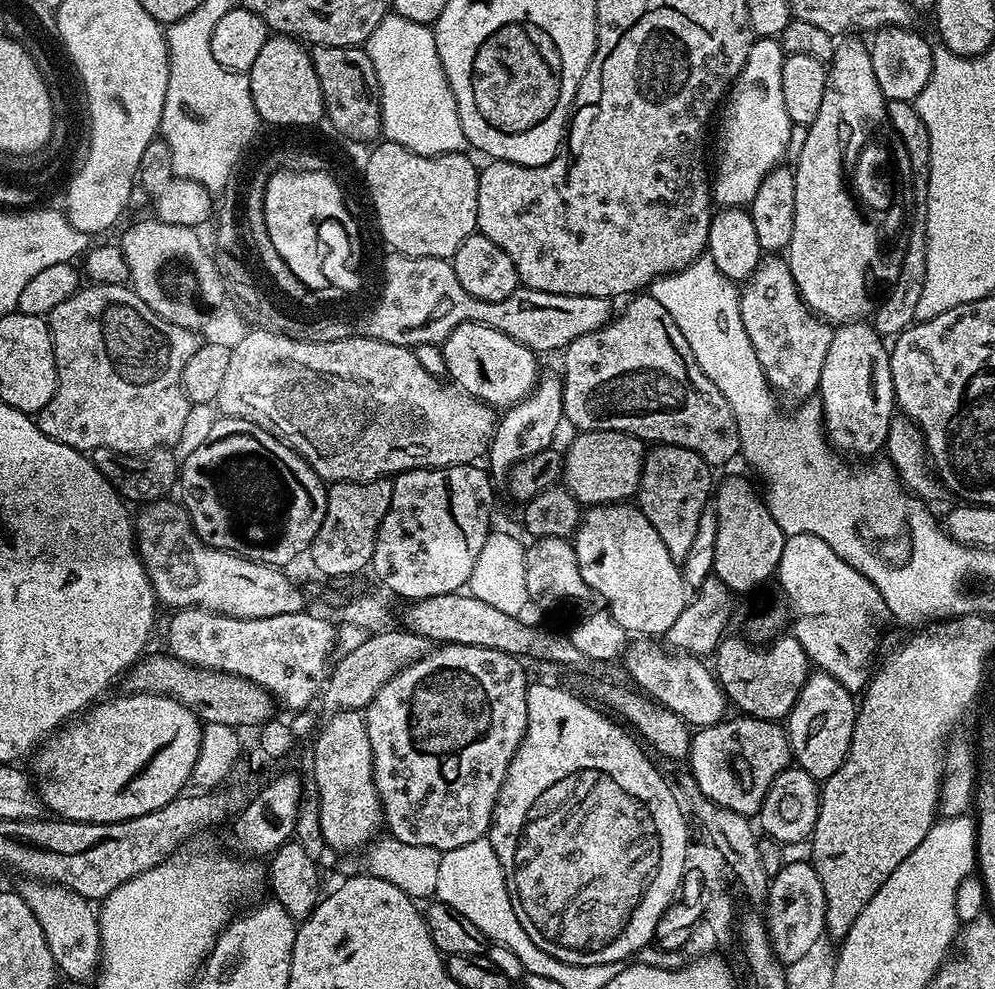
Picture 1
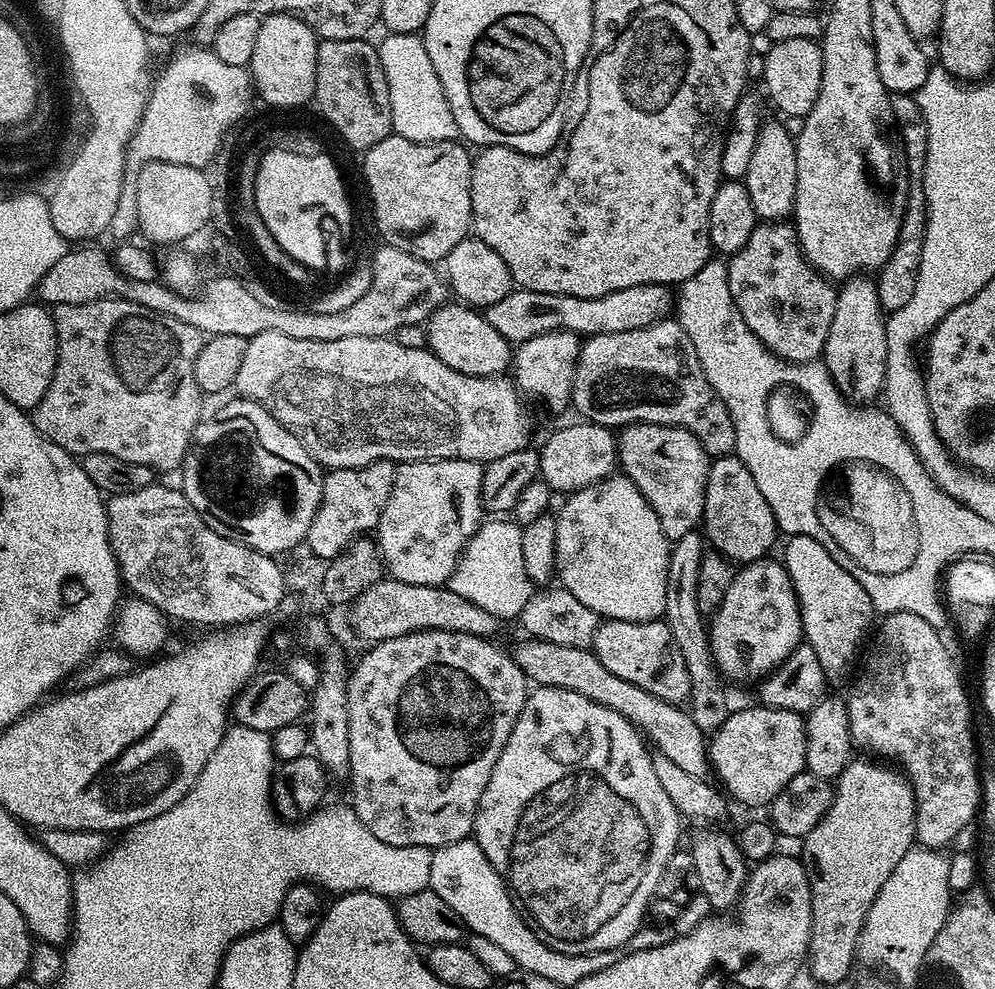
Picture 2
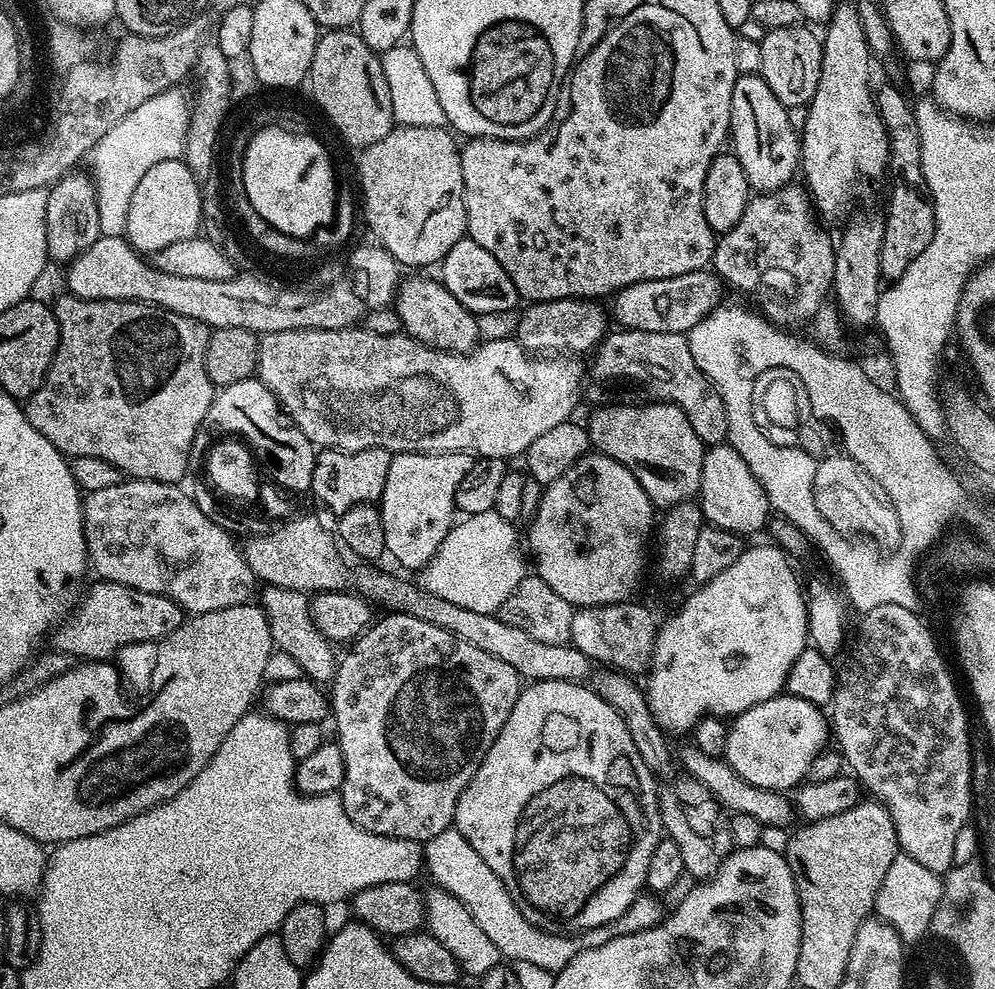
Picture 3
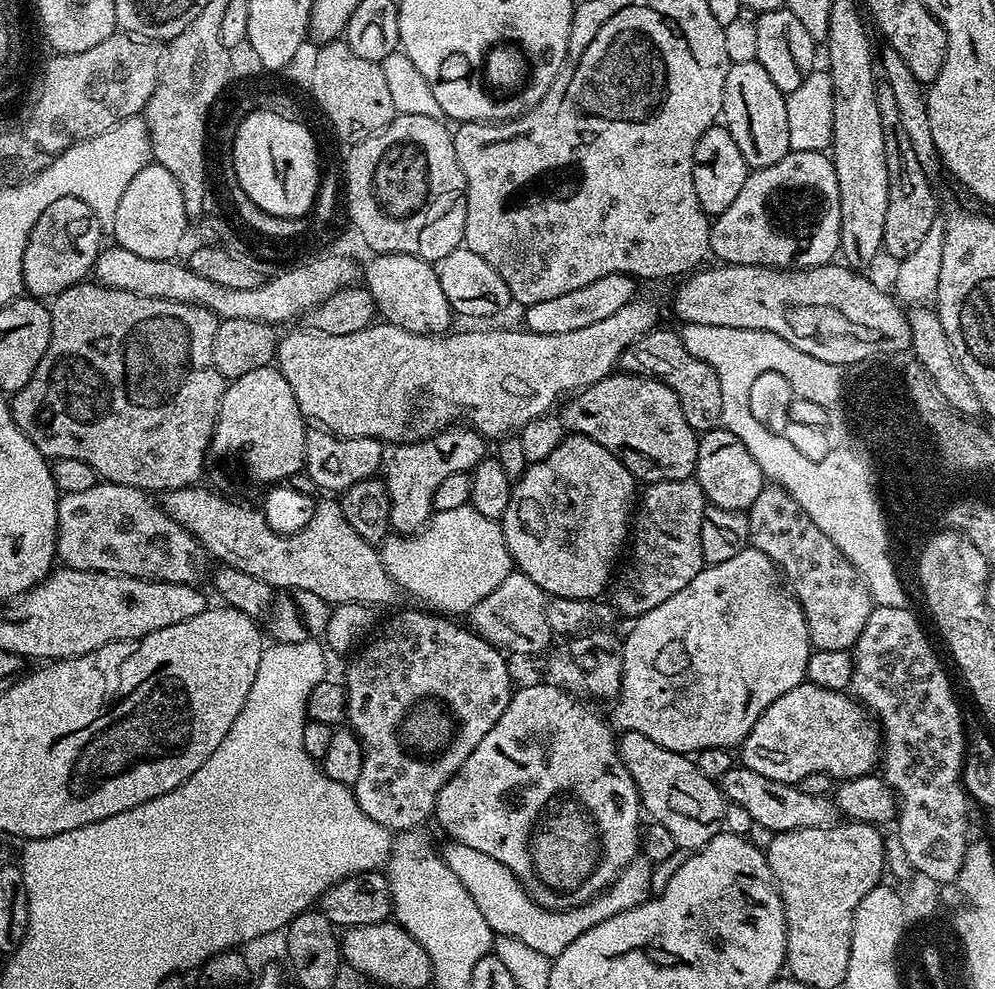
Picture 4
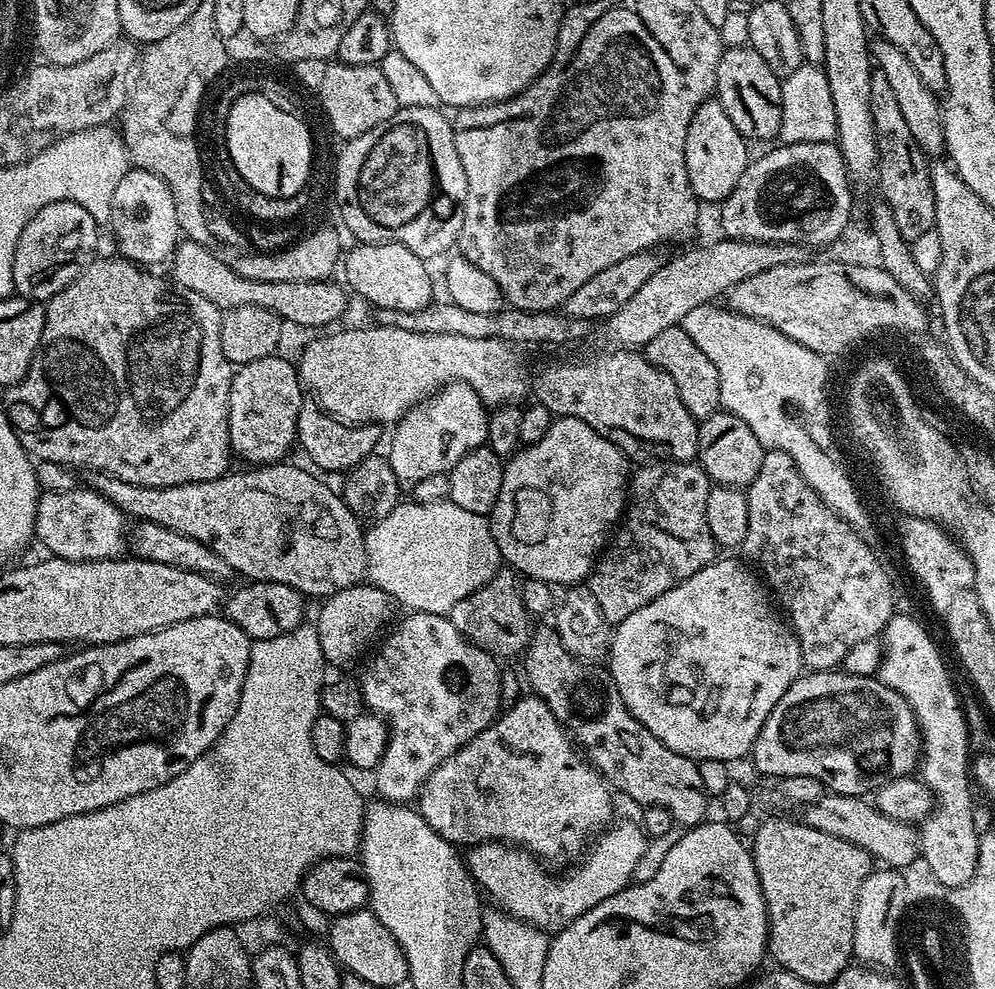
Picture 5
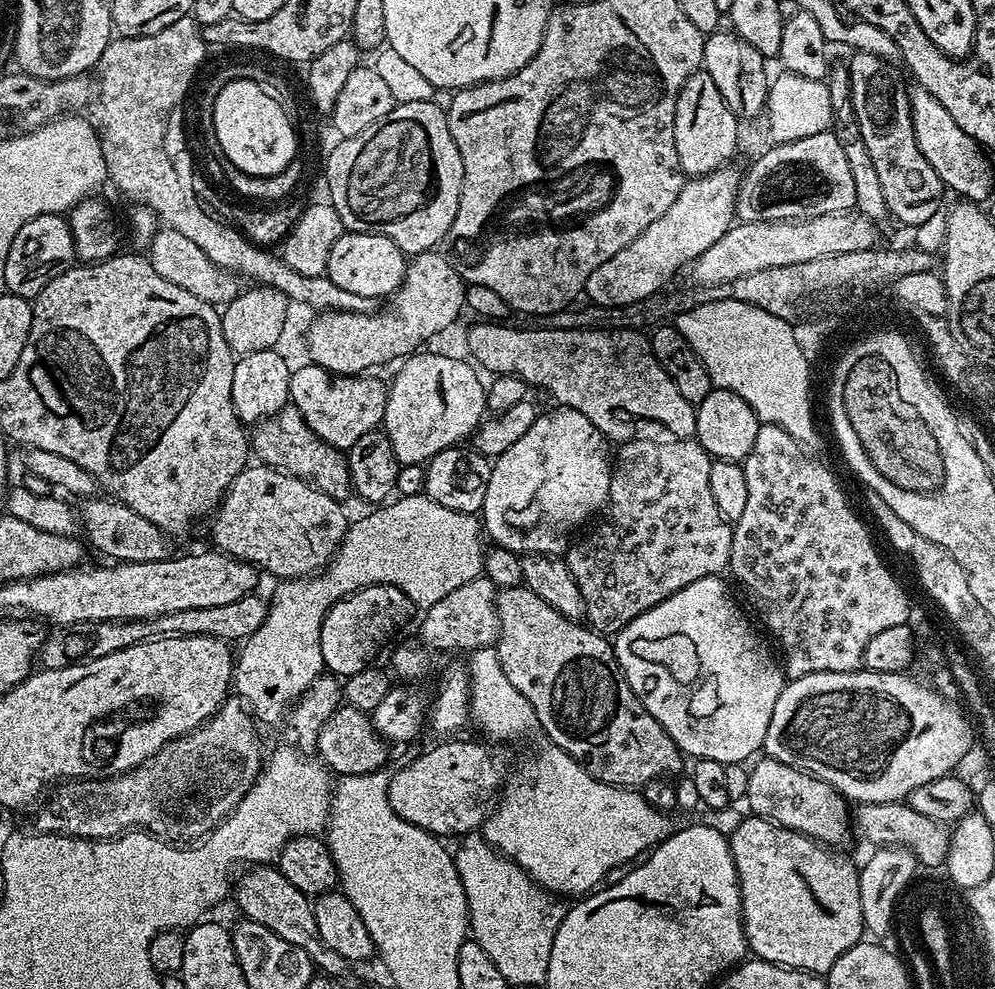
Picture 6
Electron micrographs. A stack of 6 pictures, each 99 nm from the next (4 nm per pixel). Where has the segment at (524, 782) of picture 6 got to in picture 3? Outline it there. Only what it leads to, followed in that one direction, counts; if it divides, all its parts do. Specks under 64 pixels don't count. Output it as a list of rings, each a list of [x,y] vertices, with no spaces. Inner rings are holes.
[[[454,826],[447,828],[442,834],[423,841],[424,868],[432,875],[432,884],[444,892],[449,892],[466,910],[470,910],[470,918],[478,922],[480,927],[494,946],[498,946],[501,957],[508,962],[531,962],[534,966],[542,966],[542,970],[558,973],[574,958],[583,948],[602,946],[608,940],[613,940],[617,935],[634,934],[638,930],[650,930],[655,924],[664,921],[666,908],[659,904],[657,897],[652,894],[637,896],[633,904],[625,910],[624,915],[614,923],[603,924],[600,928],[592,928],[589,932],[580,935],[557,934],[549,932],[547,928],[540,928],[531,924],[518,910],[514,898],[506,890],[502,878],[486,866],[486,862],[479,856],[478,850],[462,838],[462,834]]]

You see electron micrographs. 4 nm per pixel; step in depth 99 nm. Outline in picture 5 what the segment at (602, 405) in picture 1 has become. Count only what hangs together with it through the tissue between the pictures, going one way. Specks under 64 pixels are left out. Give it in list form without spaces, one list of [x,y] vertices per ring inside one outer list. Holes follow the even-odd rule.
[[[683,326],[662,330],[655,338],[650,338],[650,342],[642,349],[642,355],[654,366],[666,370],[670,378],[674,378],[674,386],[678,386],[678,394],[686,410],[690,410],[697,422],[721,411],[722,382],[718,378],[718,366],[706,358],[706,353],[694,343],[690,334],[686,334]]]

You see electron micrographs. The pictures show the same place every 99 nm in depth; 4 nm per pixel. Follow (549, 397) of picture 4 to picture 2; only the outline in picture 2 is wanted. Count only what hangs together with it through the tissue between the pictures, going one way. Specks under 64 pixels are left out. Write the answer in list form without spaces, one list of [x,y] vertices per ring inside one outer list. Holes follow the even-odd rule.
[[[260,332],[257,336],[251,337],[246,346],[246,354],[242,354],[242,366],[238,366],[238,374],[236,375],[235,391],[245,400],[253,400],[263,406],[263,408],[271,414],[276,421],[282,426],[286,426],[286,430],[290,430],[297,438],[300,444],[306,446],[306,450],[313,456],[321,466],[331,470],[334,468],[361,468],[370,462],[378,462],[379,460],[391,460],[393,462],[407,462],[409,460],[478,460],[487,462],[494,458],[502,458],[502,454],[514,454],[514,450],[522,450],[529,447],[532,436],[532,416],[528,413],[529,405],[527,403],[520,404],[522,401],[521,393],[518,391],[515,383],[511,379],[501,378],[500,376],[467,376],[458,370],[450,370],[450,366],[446,366],[446,362],[439,360],[428,348],[415,348],[414,346],[402,346],[394,338],[387,336],[375,336],[374,338],[334,338],[334,342],[310,342],[309,340],[299,340],[298,338],[290,338],[286,334],[278,334],[277,332]]]

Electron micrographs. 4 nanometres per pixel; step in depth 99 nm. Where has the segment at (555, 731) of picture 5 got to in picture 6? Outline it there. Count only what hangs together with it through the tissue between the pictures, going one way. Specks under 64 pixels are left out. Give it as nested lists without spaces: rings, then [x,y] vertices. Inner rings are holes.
[[[448,738],[413,758],[388,777],[388,797],[394,814],[433,836],[463,838],[475,833],[493,811],[502,775],[489,745]]]

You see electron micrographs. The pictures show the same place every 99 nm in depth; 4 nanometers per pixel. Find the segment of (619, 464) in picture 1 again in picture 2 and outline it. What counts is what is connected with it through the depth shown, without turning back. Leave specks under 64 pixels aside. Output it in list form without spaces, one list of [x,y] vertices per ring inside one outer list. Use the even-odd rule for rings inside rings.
[[[568,424],[548,436],[544,445],[539,445],[540,474],[539,479],[548,483],[553,493],[571,494],[579,488],[585,488],[613,475],[618,468],[616,450],[617,433],[601,424]]]

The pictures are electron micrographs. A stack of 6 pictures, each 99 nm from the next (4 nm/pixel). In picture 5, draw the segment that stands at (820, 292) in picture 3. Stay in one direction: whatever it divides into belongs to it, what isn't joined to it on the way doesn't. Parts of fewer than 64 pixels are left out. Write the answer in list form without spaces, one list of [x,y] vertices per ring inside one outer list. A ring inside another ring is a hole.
[[[798,142],[781,143],[765,156],[753,159],[746,166],[738,186],[719,205],[720,228],[729,240],[753,240],[767,244],[799,244],[809,249],[823,249],[842,234],[842,230],[853,219],[852,188],[850,177],[839,147],[835,143]]]

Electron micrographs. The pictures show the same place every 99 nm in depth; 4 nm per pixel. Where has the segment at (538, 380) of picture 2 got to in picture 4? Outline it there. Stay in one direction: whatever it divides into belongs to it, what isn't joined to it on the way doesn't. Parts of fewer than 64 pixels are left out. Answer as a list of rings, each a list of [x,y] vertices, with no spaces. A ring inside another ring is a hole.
[[[606,274],[606,278],[598,278],[598,282],[590,286],[570,290],[570,294],[562,294],[558,298],[546,298],[546,302],[527,305],[523,309],[523,327],[529,332],[538,334],[567,334],[570,330],[582,330],[582,326],[602,322],[602,318],[610,318],[610,314],[622,310],[622,306],[637,299],[636,284],[637,281],[626,274]]]

